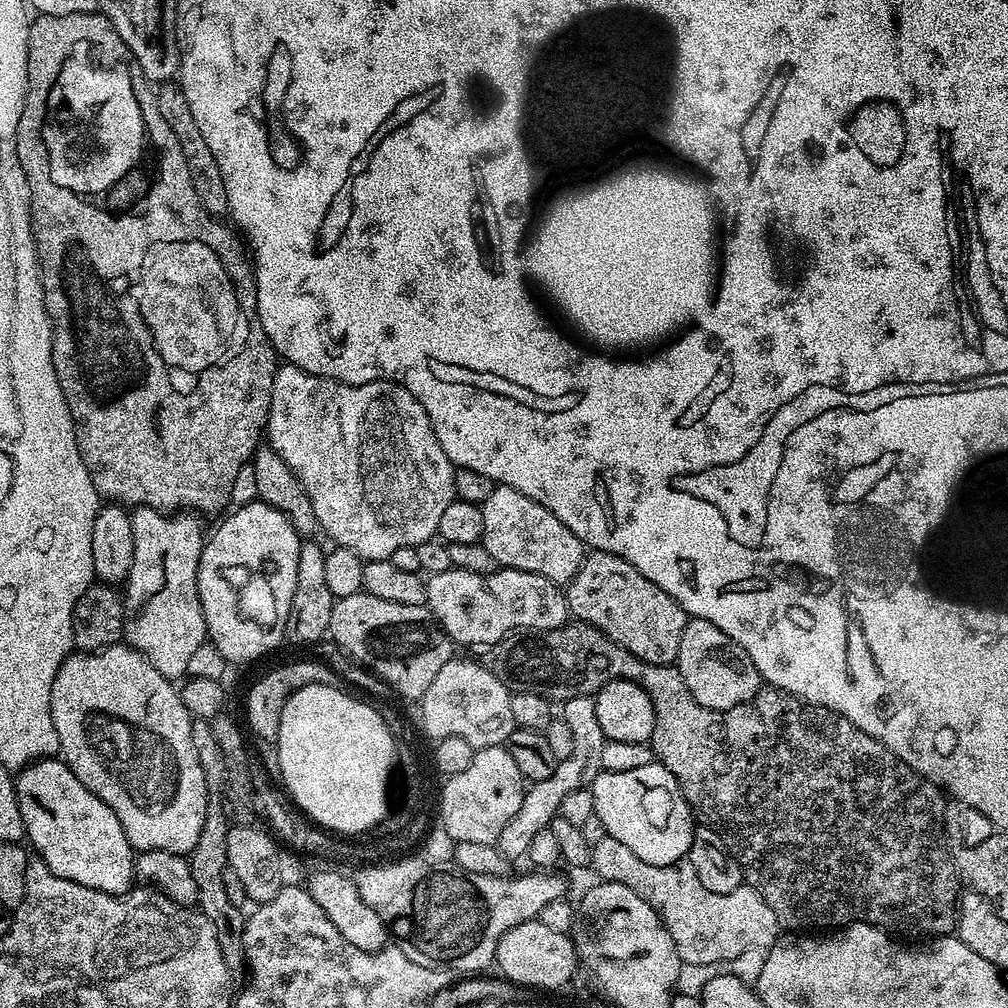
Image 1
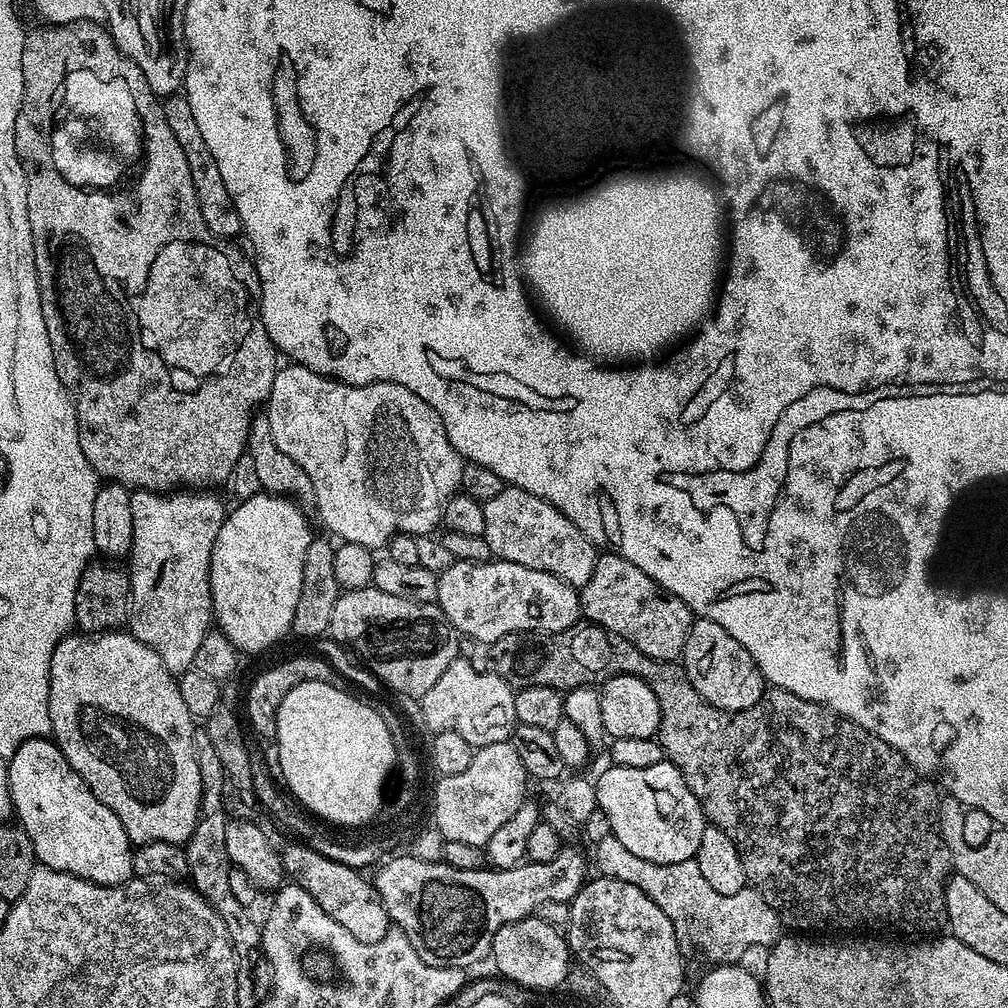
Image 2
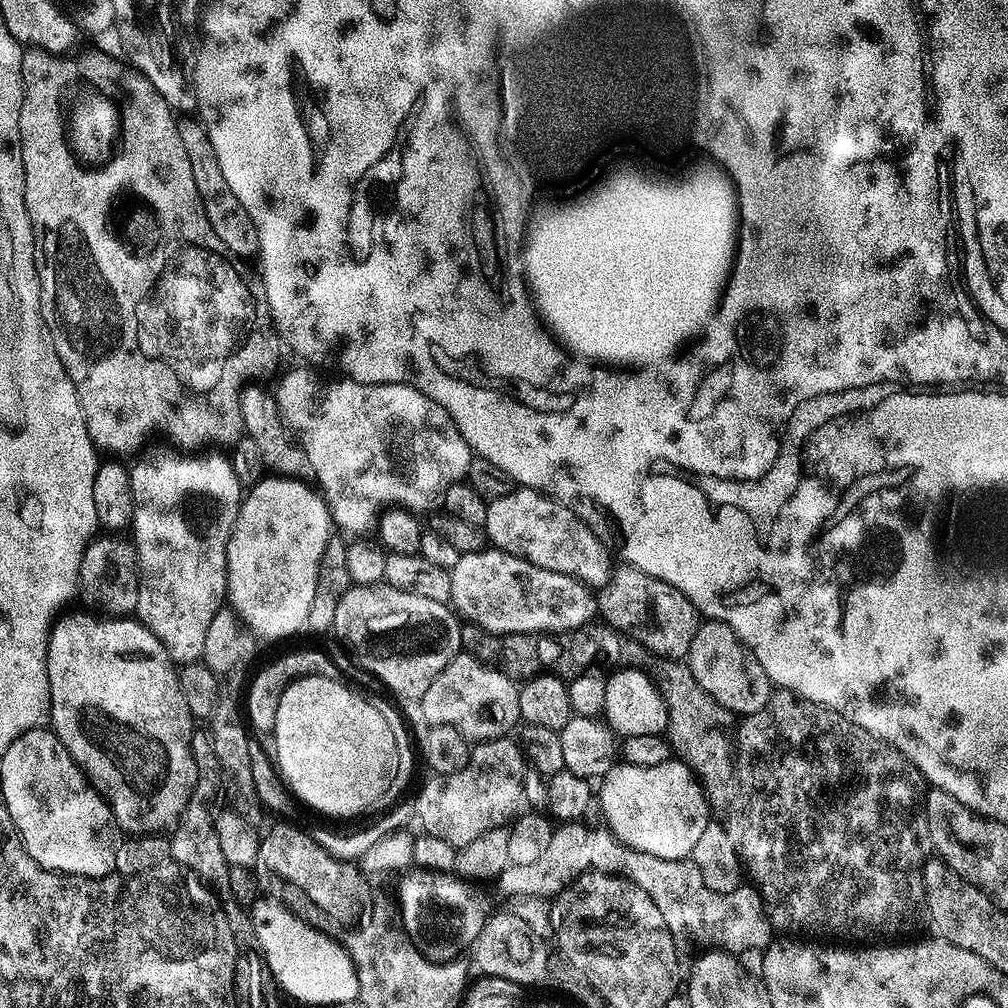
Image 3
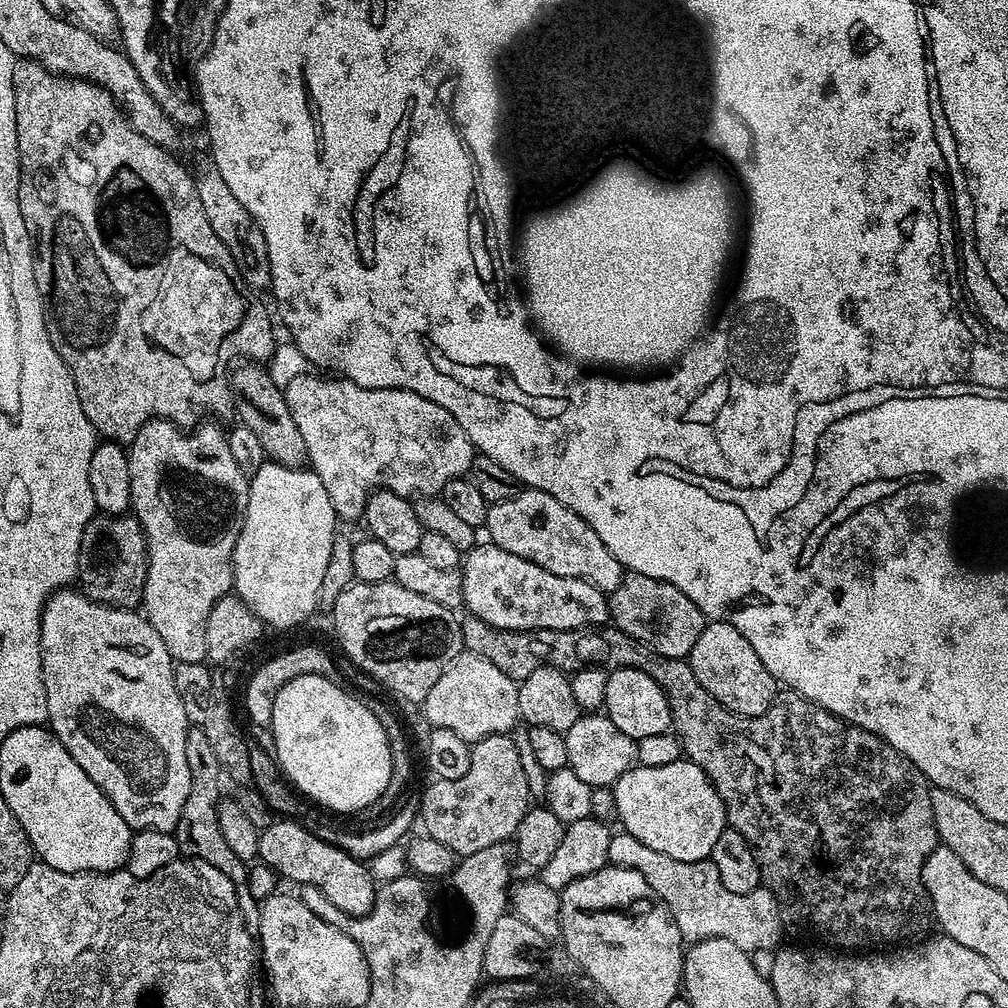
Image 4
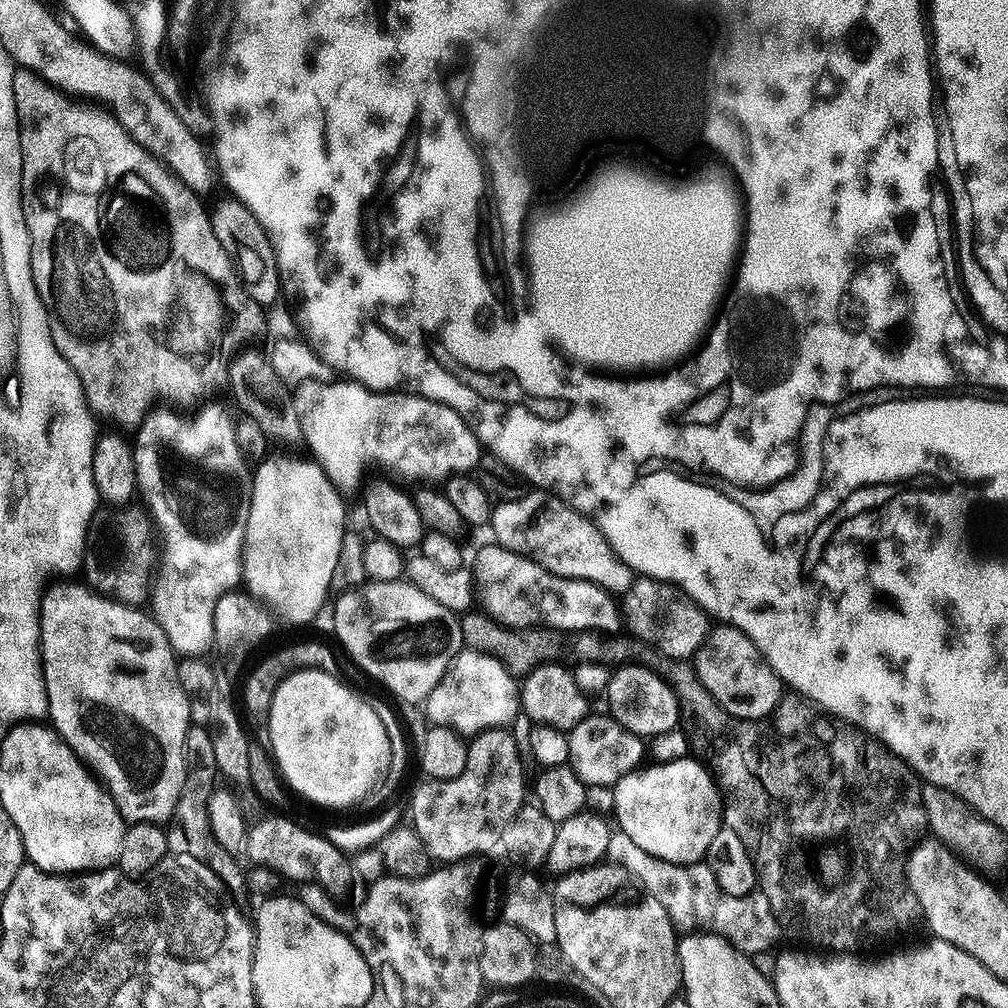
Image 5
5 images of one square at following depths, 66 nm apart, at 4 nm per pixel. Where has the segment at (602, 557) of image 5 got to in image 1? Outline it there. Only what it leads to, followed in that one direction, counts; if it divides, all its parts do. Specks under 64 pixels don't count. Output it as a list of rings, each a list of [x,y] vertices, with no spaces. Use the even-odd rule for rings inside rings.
[[[497,484],[480,509],[482,543],[499,567],[526,570],[561,586],[567,586],[574,574],[578,574],[586,555],[585,544],[567,526],[562,526],[546,506],[534,502],[534,498],[526,498],[526,494],[510,486]]]

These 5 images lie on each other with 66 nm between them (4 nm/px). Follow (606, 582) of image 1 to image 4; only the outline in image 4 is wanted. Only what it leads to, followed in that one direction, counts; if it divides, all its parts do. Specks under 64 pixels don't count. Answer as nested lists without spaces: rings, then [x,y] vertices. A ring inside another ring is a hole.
[[[641,572],[625,575],[624,581],[608,596],[608,614],[611,623],[630,638],[666,658],[679,660],[694,650],[694,642],[698,642],[698,634],[702,634],[706,623],[704,612],[682,590]]]

